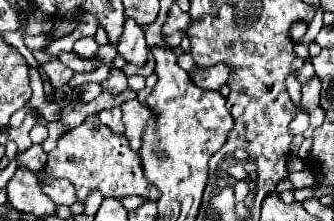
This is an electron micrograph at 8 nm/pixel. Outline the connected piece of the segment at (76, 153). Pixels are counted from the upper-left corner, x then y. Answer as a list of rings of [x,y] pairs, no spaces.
[[[90,115],[82,125],[70,129],[66,135],[68,139],[64,139],[64,147],[56,147],[48,153],[46,173],[50,173],[50,177],[66,177],[72,181],[80,203],[86,203],[88,195],[94,191],[100,191],[102,197],[114,199],[124,199],[128,195],[142,195],[152,201],[158,199],[156,185],[150,185],[144,177],[140,155],[130,149],[124,135],[110,133],[110,129],[98,121],[98,115]]]

